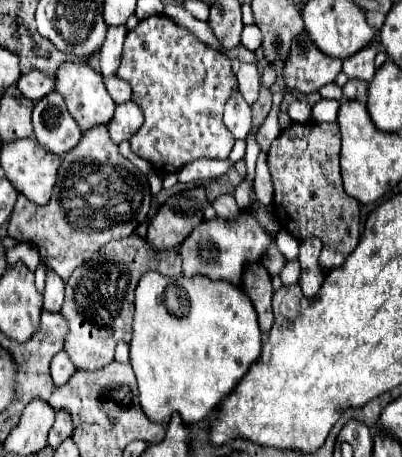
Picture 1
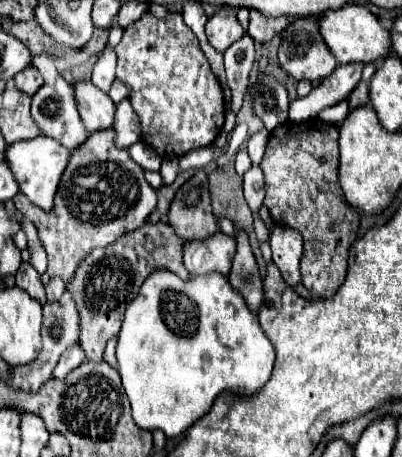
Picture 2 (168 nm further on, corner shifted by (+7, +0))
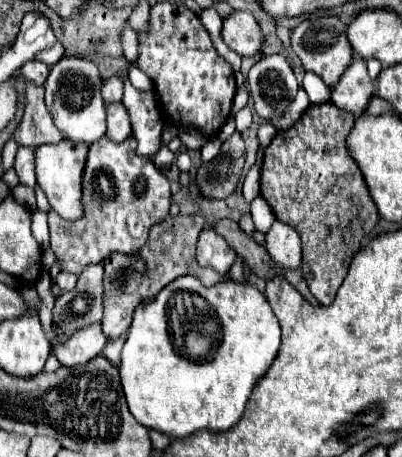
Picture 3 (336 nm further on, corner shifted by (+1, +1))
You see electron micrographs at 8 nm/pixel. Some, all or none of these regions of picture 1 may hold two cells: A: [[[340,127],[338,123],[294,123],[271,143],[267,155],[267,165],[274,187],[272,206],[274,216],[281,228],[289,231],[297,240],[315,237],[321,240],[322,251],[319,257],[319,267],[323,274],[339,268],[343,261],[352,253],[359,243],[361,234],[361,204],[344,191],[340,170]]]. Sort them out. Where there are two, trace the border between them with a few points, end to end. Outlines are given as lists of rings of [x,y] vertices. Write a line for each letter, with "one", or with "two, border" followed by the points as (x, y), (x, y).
A: one

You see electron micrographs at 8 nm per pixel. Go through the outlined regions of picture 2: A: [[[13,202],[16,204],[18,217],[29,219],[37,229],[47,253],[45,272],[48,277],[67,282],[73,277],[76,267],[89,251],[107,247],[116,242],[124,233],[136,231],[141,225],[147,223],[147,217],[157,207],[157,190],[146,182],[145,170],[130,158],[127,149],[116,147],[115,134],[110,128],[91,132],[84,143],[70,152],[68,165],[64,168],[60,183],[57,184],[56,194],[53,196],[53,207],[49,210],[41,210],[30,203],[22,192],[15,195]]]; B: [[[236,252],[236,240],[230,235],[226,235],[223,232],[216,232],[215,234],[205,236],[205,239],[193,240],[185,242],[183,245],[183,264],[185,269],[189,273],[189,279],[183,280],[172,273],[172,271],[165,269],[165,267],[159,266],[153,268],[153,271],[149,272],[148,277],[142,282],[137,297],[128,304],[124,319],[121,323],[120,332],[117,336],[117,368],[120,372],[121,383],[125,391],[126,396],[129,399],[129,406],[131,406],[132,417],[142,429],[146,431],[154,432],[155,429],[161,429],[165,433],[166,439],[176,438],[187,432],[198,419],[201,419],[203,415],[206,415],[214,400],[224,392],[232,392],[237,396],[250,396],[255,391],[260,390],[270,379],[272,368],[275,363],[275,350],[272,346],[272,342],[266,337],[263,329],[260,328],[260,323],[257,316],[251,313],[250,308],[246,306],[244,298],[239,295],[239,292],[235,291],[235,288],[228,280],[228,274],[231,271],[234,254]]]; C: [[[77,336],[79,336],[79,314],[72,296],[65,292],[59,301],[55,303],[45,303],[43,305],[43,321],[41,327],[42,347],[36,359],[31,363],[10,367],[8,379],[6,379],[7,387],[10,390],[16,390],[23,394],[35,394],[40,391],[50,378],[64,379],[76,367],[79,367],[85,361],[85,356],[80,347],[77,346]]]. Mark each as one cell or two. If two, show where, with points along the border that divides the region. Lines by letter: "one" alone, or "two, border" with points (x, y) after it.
A: one
B: two, border (189, 276), (210, 274), (215, 271), (226, 276)
C: two, border (76, 344), (74, 343), (70, 346), (59, 357), (52, 371), (53, 377)

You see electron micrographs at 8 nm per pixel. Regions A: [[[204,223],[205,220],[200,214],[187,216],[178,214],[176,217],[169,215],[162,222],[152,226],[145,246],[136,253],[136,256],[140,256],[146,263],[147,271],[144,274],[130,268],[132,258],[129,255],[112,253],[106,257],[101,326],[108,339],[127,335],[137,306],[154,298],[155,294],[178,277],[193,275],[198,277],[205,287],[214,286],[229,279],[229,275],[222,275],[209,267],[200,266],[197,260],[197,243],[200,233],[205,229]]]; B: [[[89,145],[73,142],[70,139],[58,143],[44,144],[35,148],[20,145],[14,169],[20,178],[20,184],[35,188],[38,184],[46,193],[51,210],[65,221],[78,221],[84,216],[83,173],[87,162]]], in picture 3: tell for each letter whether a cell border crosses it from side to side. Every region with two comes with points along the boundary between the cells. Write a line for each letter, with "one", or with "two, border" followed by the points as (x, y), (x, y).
A: one
B: two, border (35, 148), (34, 167), (37, 183)

